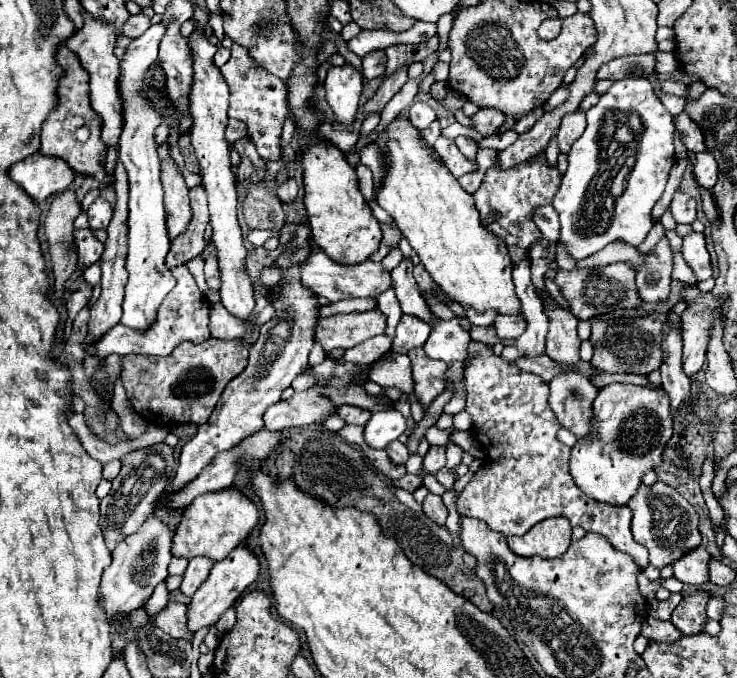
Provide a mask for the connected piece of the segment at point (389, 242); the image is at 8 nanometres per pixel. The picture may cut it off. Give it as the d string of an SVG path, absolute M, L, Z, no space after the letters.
M391 223L390 225L381 224L384 236L380 243L380 250L370 258L370 260L374 260L374 262L382 262L382 258L389 253L389 250L392 247L397 247L400 242L400 238L402 238L402 232L398 230L398 226L396 224Z

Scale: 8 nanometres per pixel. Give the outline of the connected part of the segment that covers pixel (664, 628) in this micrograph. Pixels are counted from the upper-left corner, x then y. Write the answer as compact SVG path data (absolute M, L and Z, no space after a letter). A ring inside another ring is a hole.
M648 618L642 624L642 636L646 636L652 642L676 642L682 638L682 632L672 622Z

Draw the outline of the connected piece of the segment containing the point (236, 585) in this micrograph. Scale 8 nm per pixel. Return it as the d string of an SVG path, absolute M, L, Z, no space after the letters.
M244 546L234 548L228 558L224 558L220 562L214 562L208 578L196 590L196 594L192 596L192 600L188 604L188 614L186 614L188 616L188 630L196 632L196 630L200 630L204 626L214 626L216 620L220 618L220 614L226 608L230 608L242 596L242 592L256 580L258 570L260 570L260 564L258 564L256 556Z

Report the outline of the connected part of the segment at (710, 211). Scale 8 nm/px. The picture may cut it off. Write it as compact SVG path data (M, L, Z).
M700 190L700 194L702 194L702 204L704 204L704 214L706 214L706 218L708 220L716 220L718 218L718 214L716 214L716 206L714 206L714 202L712 202L712 198L710 198L710 190Z

